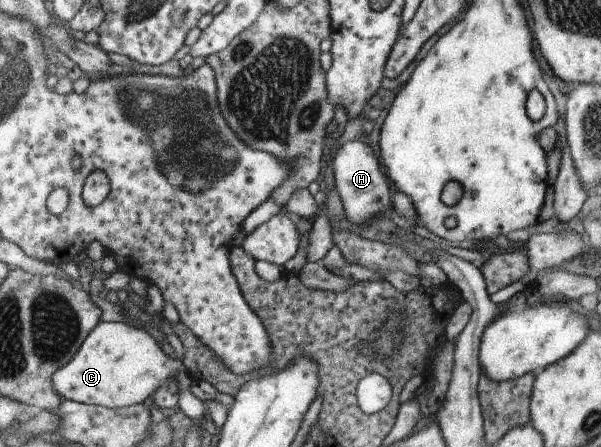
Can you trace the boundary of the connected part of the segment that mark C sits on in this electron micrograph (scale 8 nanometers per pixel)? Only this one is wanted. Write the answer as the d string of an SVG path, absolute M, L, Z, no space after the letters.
M101 322L85 340L78 354L54 373L53 381L64 399L111 409L128 408L148 400L164 382L174 378L179 389L179 408L190 419L202 420L206 414L203 400L190 390L193 378L185 362L172 358L143 328L126 322Z

